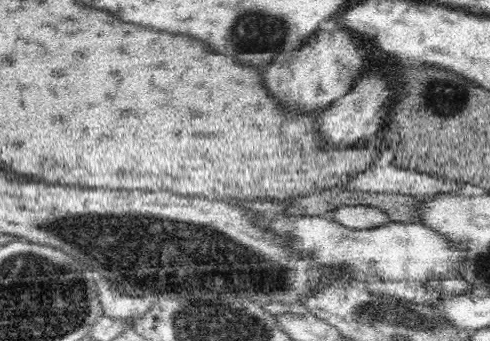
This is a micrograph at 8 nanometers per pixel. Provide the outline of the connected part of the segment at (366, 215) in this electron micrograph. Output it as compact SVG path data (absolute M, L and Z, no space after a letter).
M364 204L344 205L338 211L333 211L332 217L353 230L372 229L393 222L390 212Z

